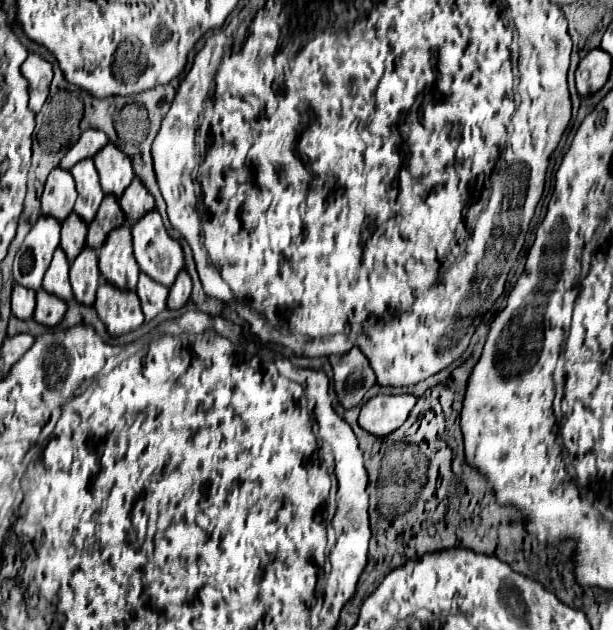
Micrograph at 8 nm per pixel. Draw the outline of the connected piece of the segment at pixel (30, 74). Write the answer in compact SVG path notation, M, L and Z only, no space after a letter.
M30 54L22 64L22 74L28 80L28 96L30 96L30 110L40 112L46 96L48 86L52 80L52 64L40 58L38 54Z

